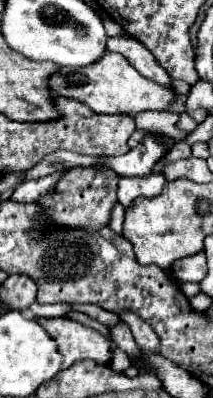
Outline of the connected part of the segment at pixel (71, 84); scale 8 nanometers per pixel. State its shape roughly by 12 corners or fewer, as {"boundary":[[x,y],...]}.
{"boundary":[[111,51],[93,67],[59,67],[55,95],[97,113],[163,111],[171,85]]}

